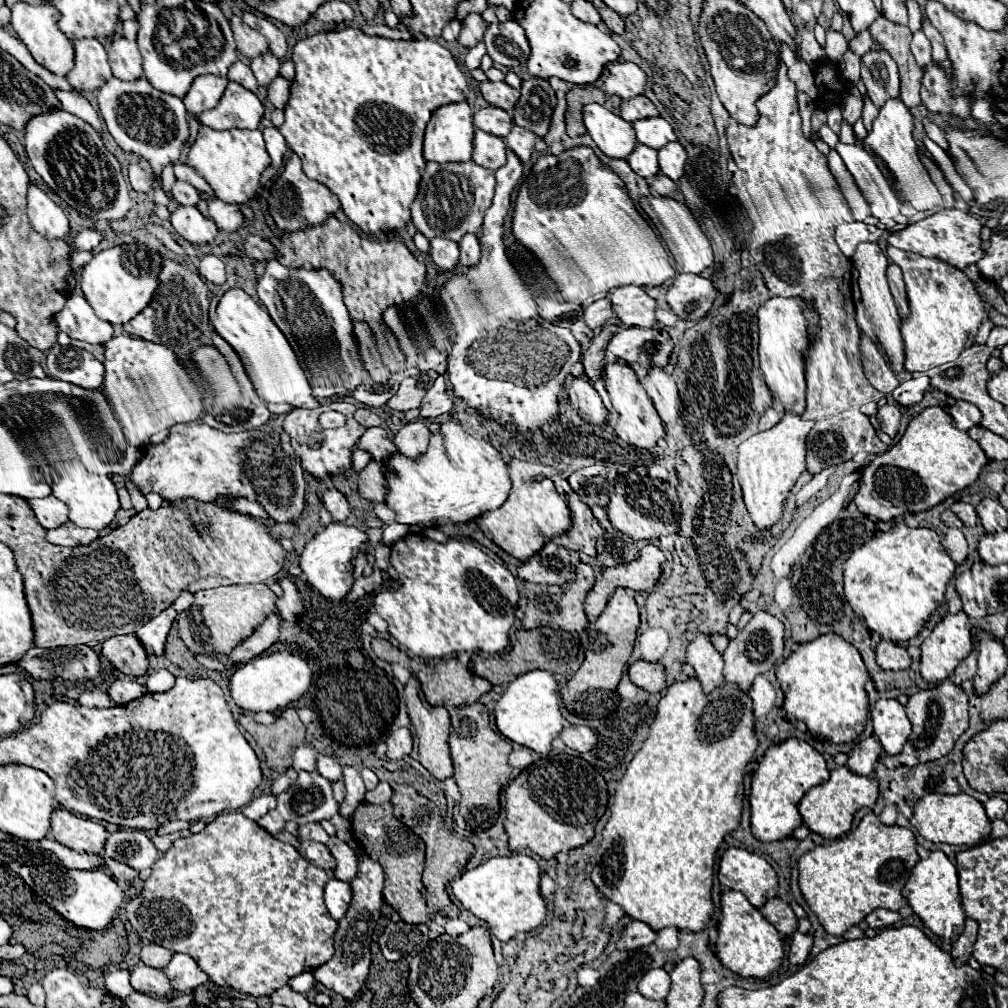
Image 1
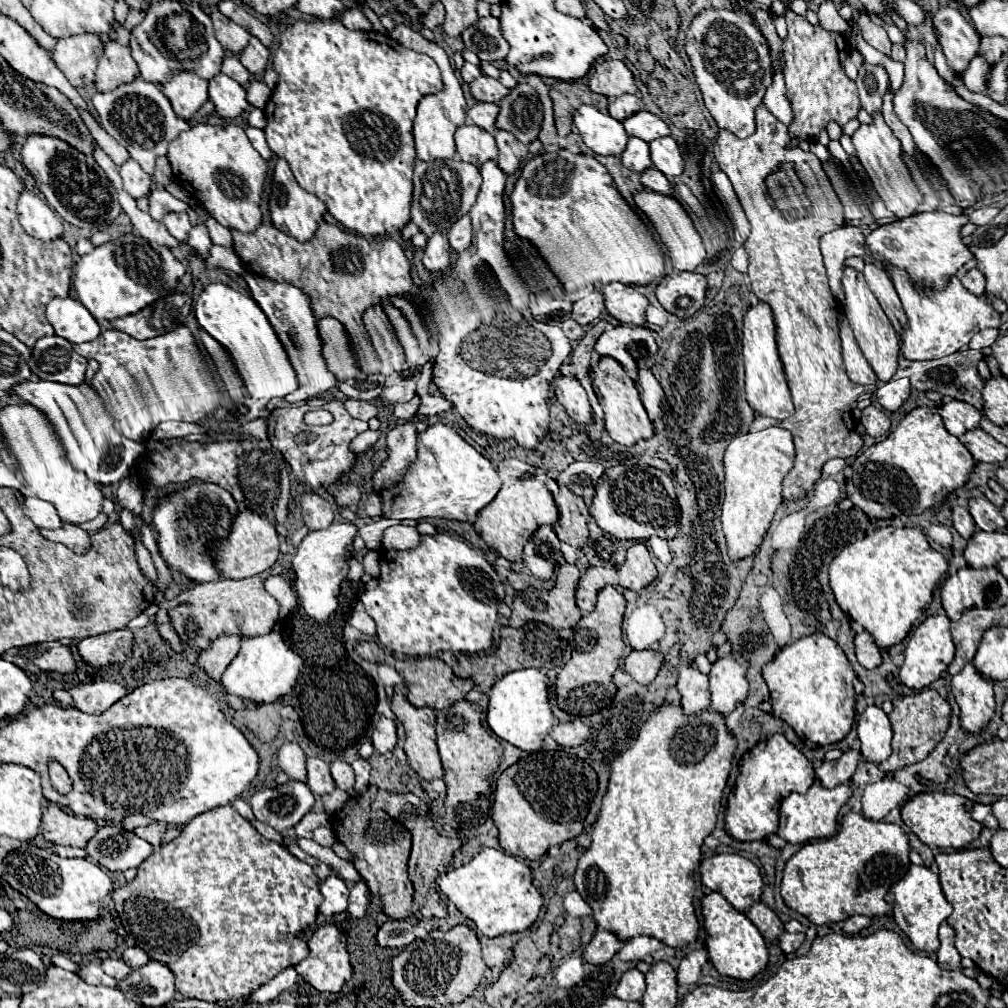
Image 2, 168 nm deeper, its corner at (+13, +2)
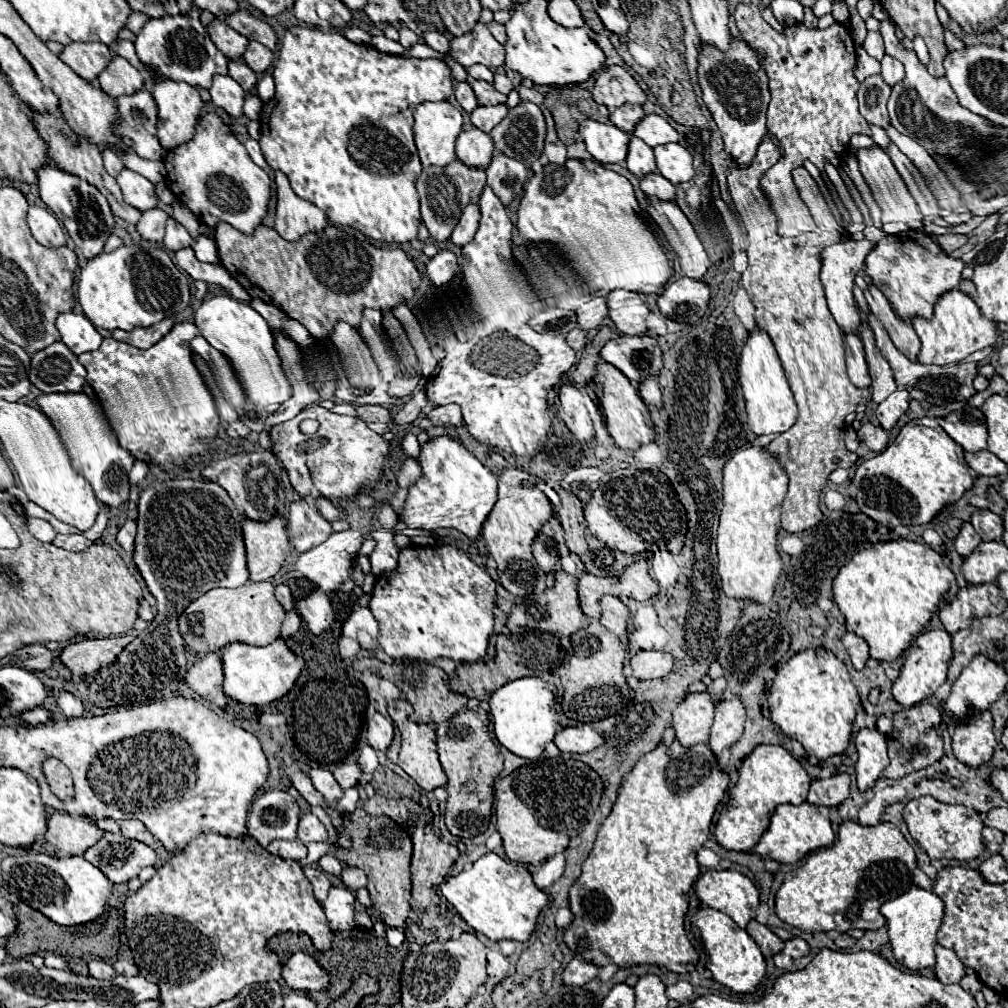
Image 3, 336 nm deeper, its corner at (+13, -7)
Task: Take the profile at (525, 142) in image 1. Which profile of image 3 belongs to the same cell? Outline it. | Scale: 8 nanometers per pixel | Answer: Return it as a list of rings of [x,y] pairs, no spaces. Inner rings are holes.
[[[495,153],[487,171],[487,185],[499,197],[503,205],[519,199],[523,195],[523,185],[529,179],[529,169],[503,153]]]

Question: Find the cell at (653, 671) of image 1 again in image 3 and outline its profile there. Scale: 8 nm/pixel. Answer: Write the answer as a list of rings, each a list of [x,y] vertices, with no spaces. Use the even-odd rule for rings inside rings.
[[[639,651],[631,659],[631,669],[641,681],[665,677],[673,669],[673,657],[665,651]]]

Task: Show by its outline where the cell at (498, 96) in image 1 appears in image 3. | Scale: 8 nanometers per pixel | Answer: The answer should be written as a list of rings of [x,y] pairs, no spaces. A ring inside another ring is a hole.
[[[471,79],[469,85],[473,87],[479,105],[487,105],[487,107],[489,107],[489,105],[499,105],[499,103],[505,103],[505,99],[507,99],[503,93],[499,93],[499,91],[497,91],[491,83],[487,83],[487,81]]]

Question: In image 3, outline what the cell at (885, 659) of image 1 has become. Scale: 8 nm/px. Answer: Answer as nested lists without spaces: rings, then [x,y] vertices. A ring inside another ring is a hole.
[[[845,633],[843,635],[843,647],[847,649],[849,657],[851,657],[851,663],[855,669],[863,669],[867,659],[869,659],[869,645],[855,633]]]

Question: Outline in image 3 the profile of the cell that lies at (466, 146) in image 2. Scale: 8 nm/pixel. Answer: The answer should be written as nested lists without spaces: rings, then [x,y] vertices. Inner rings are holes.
[[[473,127],[469,131],[461,131],[461,135],[457,139],[457,157],[467,167],[485,169],[491,163],[493,151],[495,151],[493,139],[477,127]]]

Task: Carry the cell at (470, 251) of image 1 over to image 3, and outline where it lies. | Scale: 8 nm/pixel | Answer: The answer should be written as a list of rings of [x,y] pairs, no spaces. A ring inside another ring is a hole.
[[[477,203],[467,205],[467,207],[463,209],[463,215],[461,215],[461,219],[459,219],[453,235],[451,235],[451,241],[453,241],[455,245],[461,245],[461,247],[463,247],[465,243],[469,243],[469,241],[473,239],[475,231],[477,231],[477,227],[479,227],[479,217],[481,217],[479,205],[477,205]]]

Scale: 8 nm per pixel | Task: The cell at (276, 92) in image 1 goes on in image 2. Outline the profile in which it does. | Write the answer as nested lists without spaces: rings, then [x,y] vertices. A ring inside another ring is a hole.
[[[259,80],[251,82],[247,88],[247,102],[255,108],[265,108],[269,96],[271,96],[271,88],[267,88],[267,84],[263,84]]]

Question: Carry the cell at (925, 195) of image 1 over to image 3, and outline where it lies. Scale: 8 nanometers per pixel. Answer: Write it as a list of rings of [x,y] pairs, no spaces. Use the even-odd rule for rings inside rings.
[[[875,145],[871,149],[859,149],[857,159],[859,159],[859,167],[861,167],[861,173],[863,173],[865,181],[867,181],[869,189],[871,189],[877,205],[881,207],[883,224],[889,222],[911,223],[911,221],[921,221],[923,219],[921,211],[917,209],[915,199],[907,191],[907,185],[903,185],[901,175],[897,173],[897,169],[891,163],[889,155],[881,147]]]

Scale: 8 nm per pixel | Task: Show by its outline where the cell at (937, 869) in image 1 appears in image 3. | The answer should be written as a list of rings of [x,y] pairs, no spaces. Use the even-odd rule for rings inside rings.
[[[911,887],[901,897],[883,903],[881,913],[887,919],[889,929],[889,943],[893,949],[893,957],[897,963],[903,963],[911,971],[919,971],[925,967],[935,965],[935,933],[943,921],[943,901],[933,893],[919,887]]]

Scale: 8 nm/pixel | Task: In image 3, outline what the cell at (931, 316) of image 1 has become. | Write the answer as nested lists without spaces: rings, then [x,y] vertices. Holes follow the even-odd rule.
[[[951,289],[941,297],[941,307],[943,307],[943,325],[935,319],[927,321],[921,317],[915,317],[913,329],[917,331],[921,339],[921,353],[919,353],[919,363],[927,365],[947,365],[947,363],[959,363],[973,351],[979,351],[983,347],[991,347],[997,341],[997,323],[983,317],[979,311],[977,303],[965,295],[959,289]]]

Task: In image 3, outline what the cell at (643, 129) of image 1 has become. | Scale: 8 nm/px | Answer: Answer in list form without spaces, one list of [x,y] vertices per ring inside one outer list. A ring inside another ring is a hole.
[[[645,115],[641,119],[641,123],[635,127],[633,135],[637,135],[639,139],[643,139],[649,147],[657,147],[657,145],[665,145],[665,143],[673,143],[679,139],[679,133],[669,125],[669,121],[661,115]]]

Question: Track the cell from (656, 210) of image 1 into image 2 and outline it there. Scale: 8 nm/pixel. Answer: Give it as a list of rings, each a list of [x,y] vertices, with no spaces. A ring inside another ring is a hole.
[[[653,190],[637,192],[637,194],[635,194],[635,204],[637,204],[637,208],[639,208],[641,212],[645,212],[645,216],[651,220],[651,224],[653,224],[655,230],[657,230],[657,234],[661,236],[663,244],[667,246],[673,268],[693,272],[693,270],[703,262],[703,258],[705,258],[705,248],[703,248],[701,236],[697,234],[695,226],[693,226],[691,218],[687,216],[687,212],[683,210],[683,206],[681,206],[675,198],[657,194],[657,192],[653,192]]]

